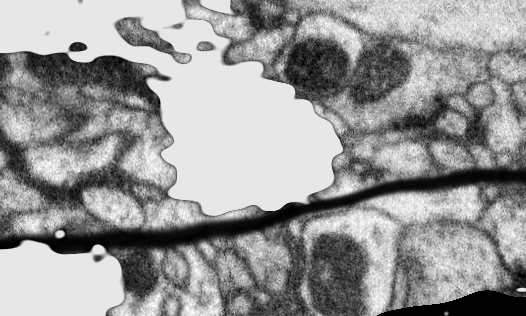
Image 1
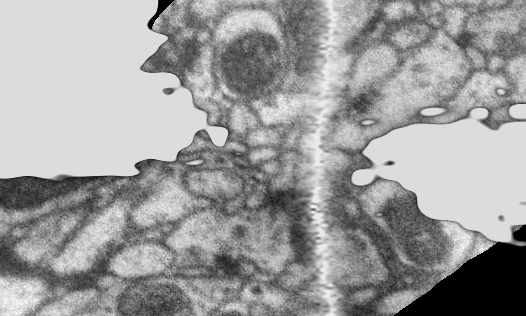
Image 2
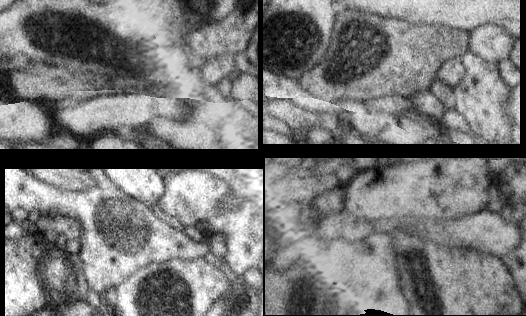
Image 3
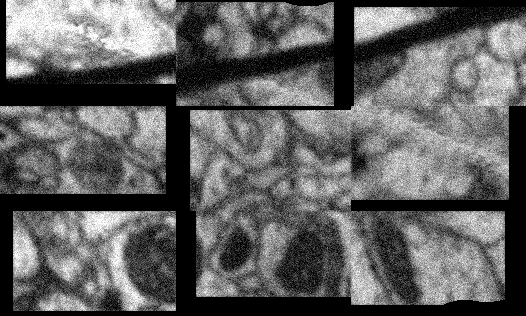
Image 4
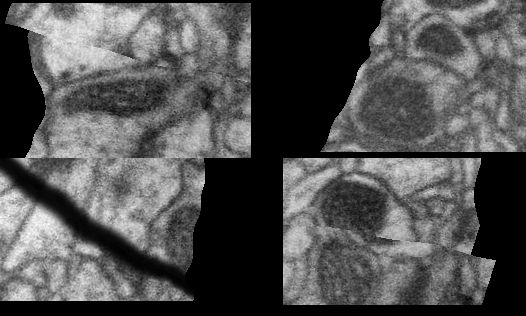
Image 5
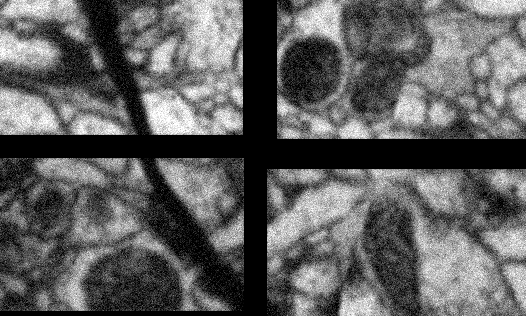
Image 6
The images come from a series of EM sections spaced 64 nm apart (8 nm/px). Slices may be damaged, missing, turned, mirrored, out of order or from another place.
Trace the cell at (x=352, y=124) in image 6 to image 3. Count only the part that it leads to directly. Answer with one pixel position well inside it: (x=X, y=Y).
(x=367, y=121)

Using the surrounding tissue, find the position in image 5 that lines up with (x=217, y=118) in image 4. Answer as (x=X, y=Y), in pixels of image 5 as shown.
(x=14, y=214)

